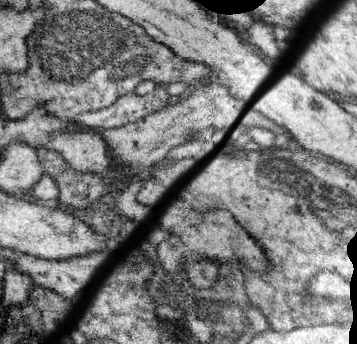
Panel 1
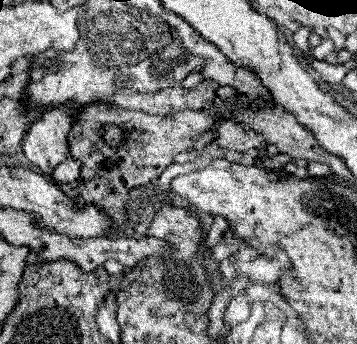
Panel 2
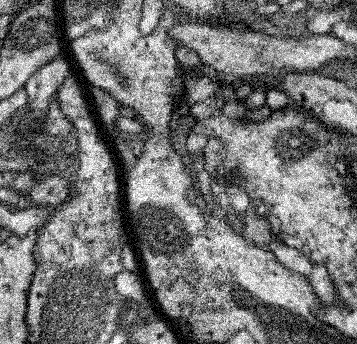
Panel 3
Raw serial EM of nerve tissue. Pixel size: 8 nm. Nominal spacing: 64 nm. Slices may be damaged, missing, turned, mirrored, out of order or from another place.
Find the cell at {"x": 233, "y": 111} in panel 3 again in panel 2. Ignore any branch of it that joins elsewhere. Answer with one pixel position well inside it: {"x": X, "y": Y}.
{"x": 276, "y": 163}

